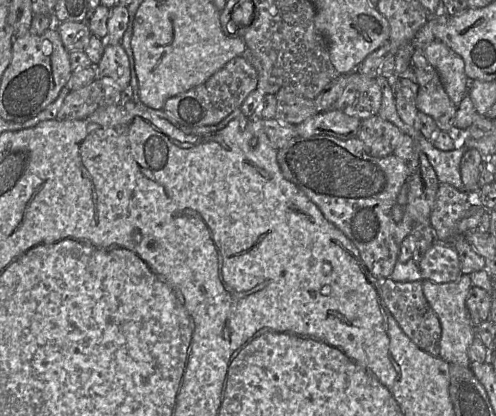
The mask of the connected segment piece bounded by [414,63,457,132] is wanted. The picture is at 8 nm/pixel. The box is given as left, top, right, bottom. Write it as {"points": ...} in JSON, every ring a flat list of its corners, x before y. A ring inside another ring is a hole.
{"points":[[429,63,414,69,419,85,417,109,432,117,439,130,450,132,454,127,457,106,446,93,438,72]]}

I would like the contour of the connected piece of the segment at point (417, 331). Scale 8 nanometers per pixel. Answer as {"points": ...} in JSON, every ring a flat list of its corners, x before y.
{"points":[[391,278,381,281,383,300,403,332,423,351,434,357,440,354,441,324,423,293,422,281,396,282]]}

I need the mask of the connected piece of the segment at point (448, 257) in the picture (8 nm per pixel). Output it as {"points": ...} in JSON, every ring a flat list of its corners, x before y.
{"points":[[436,240,418,266,423,280,435,283,454,282,463,274,457,251,451,245]]}

